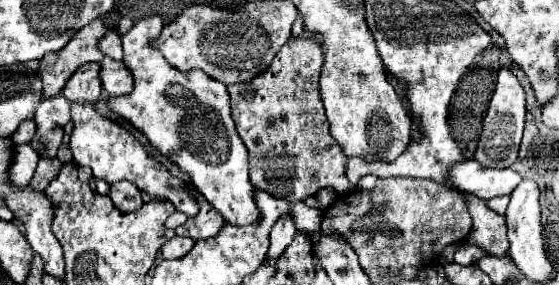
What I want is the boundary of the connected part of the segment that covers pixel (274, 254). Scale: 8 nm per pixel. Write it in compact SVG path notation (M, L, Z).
M283 218L281 222L277 222L277 226L273 226L271 230L271 244L269 244L269 250L267 250L267 264L275 262L283 252L285 248L293 242L295 238L295 224L291 218Z

